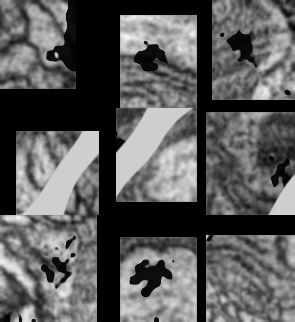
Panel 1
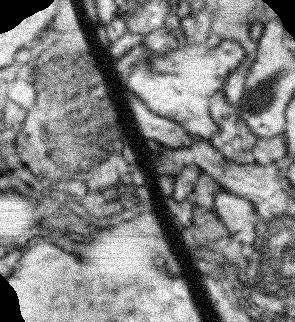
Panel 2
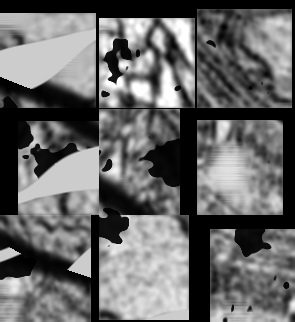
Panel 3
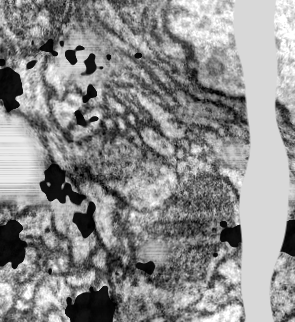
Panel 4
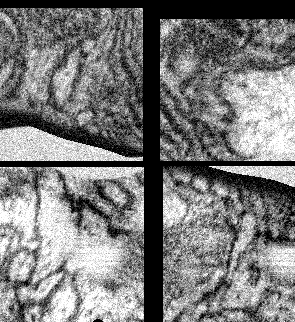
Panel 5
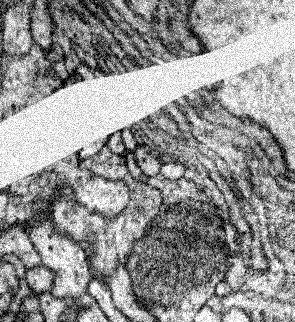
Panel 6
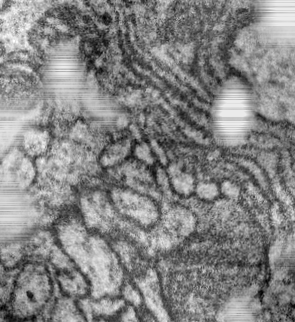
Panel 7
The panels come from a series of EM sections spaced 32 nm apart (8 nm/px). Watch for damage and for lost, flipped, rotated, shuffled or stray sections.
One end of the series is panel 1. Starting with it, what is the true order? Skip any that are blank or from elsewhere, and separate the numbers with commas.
1, 2, 4, 3, 5, 7, 6

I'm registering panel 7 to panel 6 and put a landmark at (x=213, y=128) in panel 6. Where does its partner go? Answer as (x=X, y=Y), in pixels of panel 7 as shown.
(x=252, y=135)

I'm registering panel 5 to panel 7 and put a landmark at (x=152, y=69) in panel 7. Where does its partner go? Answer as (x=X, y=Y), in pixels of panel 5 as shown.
(x=135, y=69)

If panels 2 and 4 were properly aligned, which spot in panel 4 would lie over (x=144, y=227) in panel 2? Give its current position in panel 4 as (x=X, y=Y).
(x=181, y=102)

